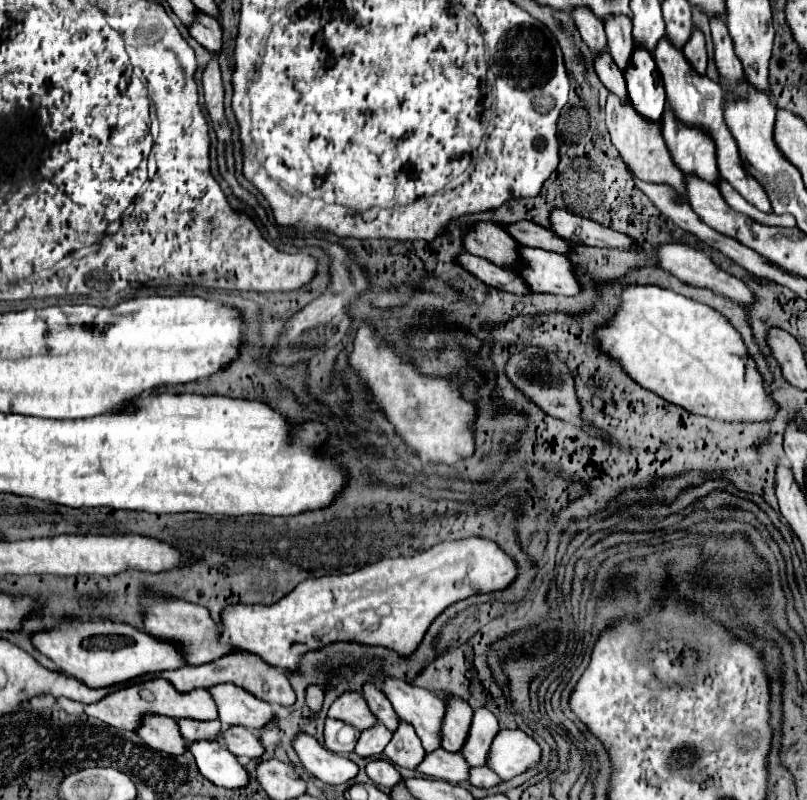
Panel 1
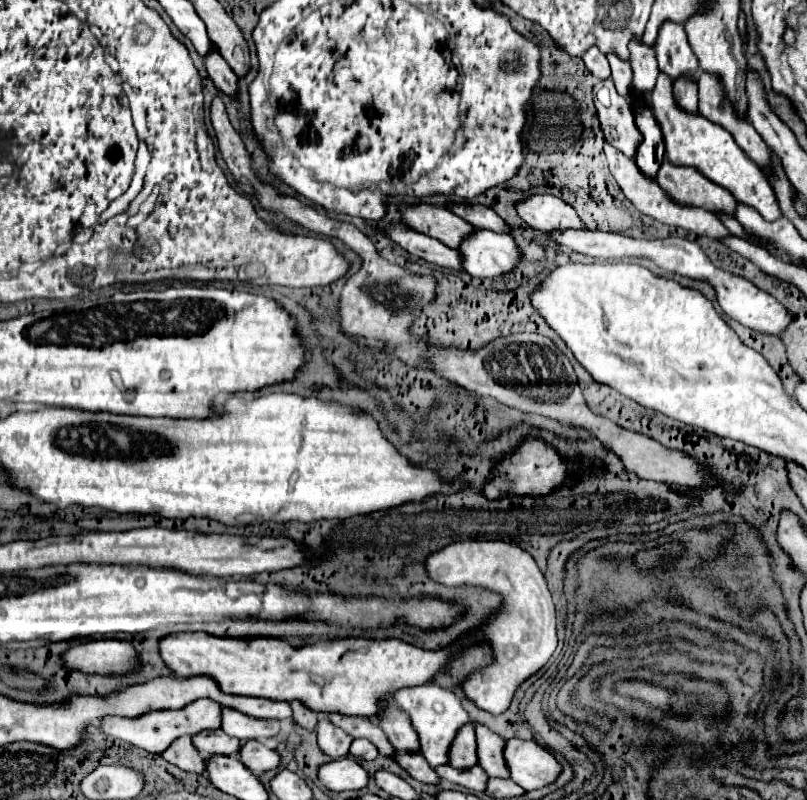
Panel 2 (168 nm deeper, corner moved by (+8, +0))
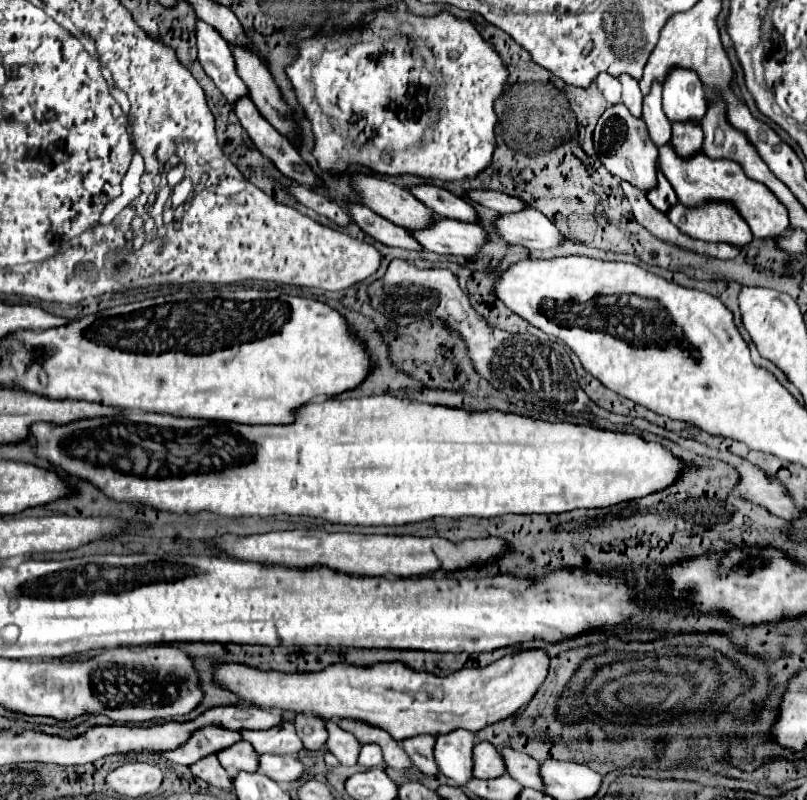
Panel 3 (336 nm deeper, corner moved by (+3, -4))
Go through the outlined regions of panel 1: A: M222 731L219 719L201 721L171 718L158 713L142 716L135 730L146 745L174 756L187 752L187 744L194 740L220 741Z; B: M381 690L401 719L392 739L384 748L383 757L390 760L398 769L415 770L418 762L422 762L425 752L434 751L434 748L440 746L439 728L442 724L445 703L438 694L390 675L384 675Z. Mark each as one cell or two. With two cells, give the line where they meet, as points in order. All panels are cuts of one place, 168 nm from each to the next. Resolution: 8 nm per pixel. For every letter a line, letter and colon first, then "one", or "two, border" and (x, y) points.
A: two, border (174, 718), (173, 721), (177, 725), (179, 733), (186, 744)
B: two, border (400, 720), (405, 720), (413, 727), (425, 751)

